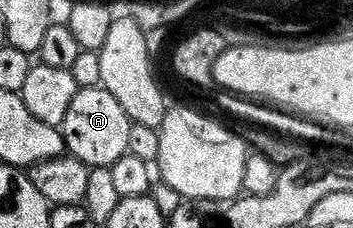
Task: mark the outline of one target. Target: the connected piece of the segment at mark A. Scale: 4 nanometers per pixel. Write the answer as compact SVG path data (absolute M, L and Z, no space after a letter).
M100 87L80 88L77 98L73 98L69 106L69 114L65 114L65 122L61 129L63 141L67 144L67 152L75 156L81 162L85 162L87 167L93 168L110 168L116 164L122 156L129 153L129 130L131 129L131 119L121 110L121 102L109 94L109 90Z

